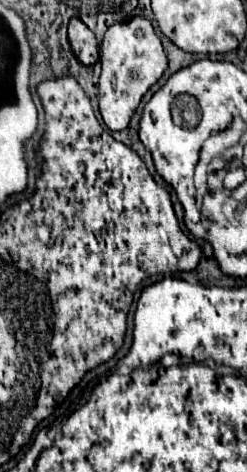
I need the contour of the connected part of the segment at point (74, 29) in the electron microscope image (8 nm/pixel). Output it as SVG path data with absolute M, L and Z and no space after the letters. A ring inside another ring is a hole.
M78 17L70 19L68 39L70 39L72 51L80 63L94 65L98 61L98 41L92 35L92 31Z

